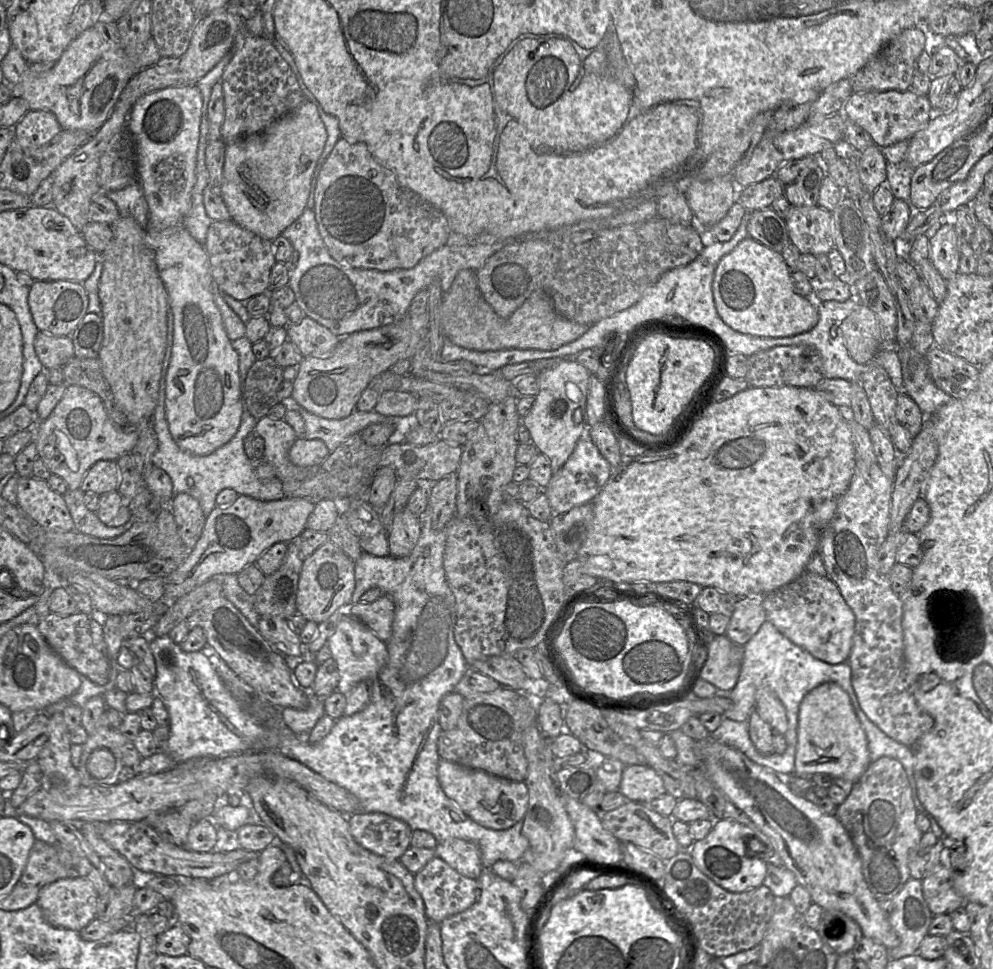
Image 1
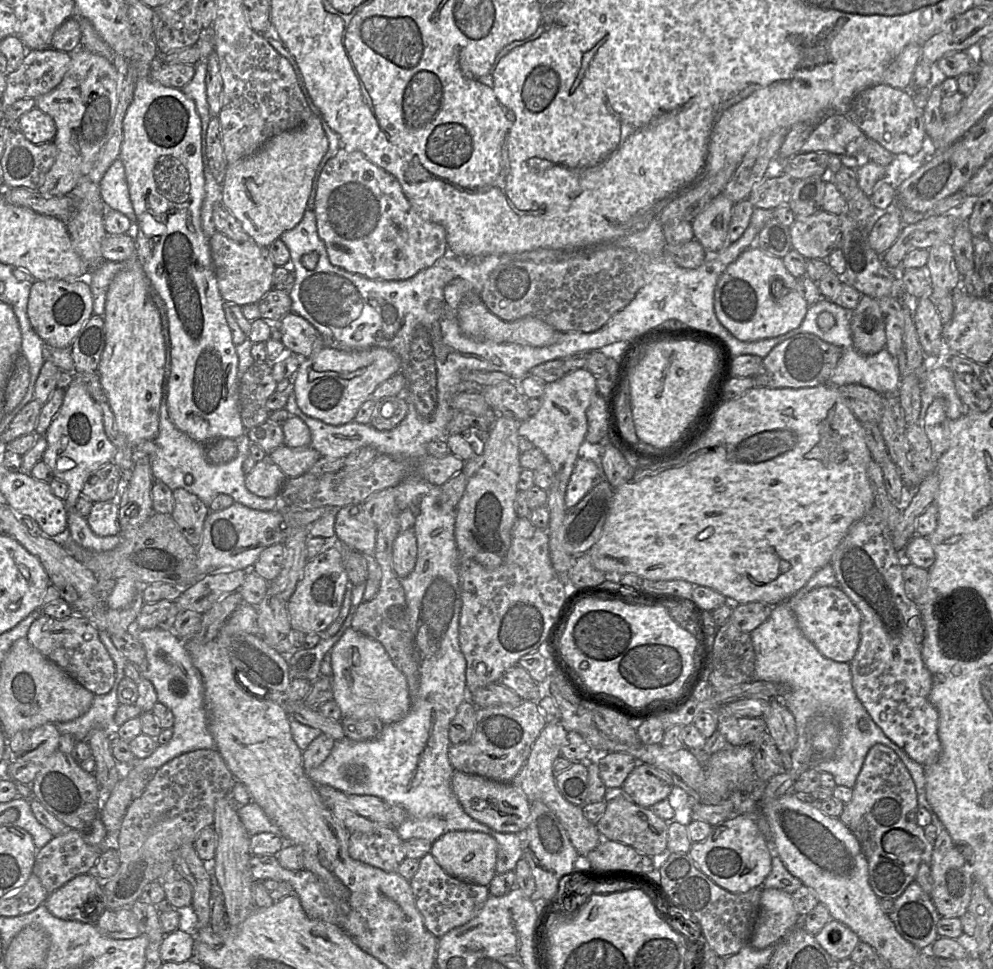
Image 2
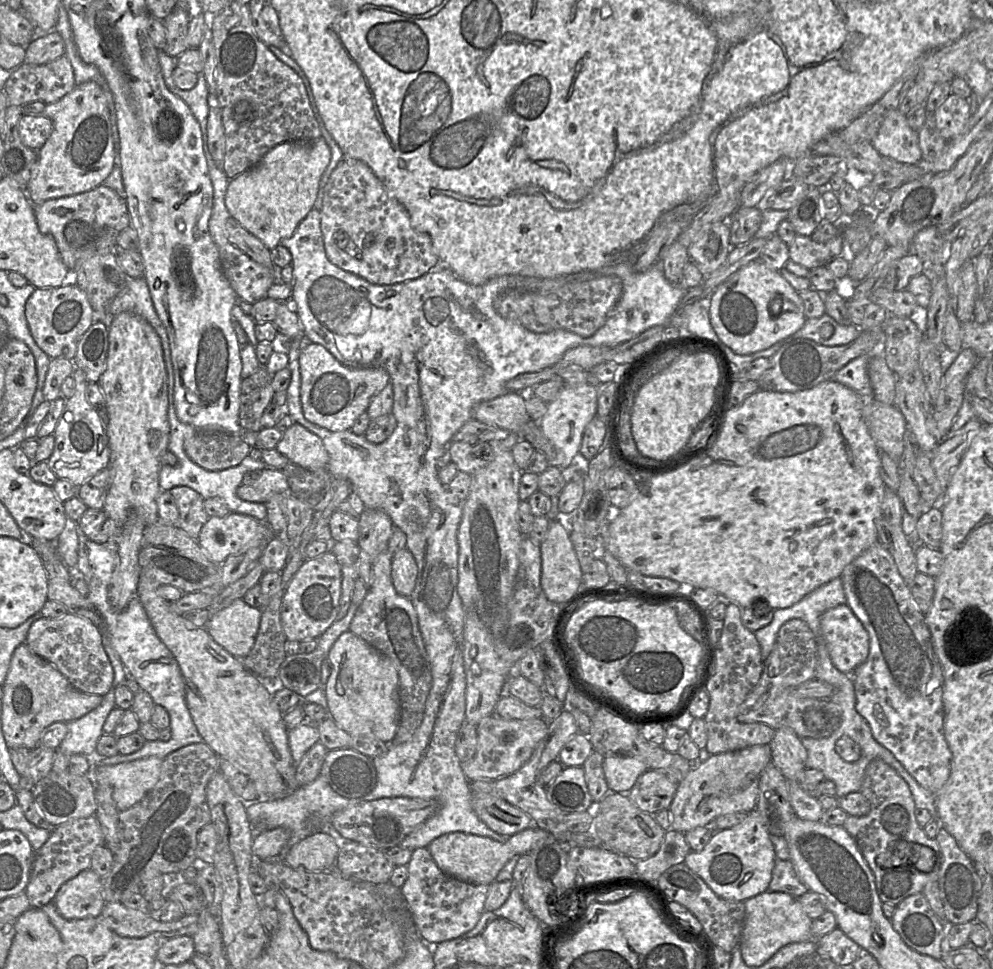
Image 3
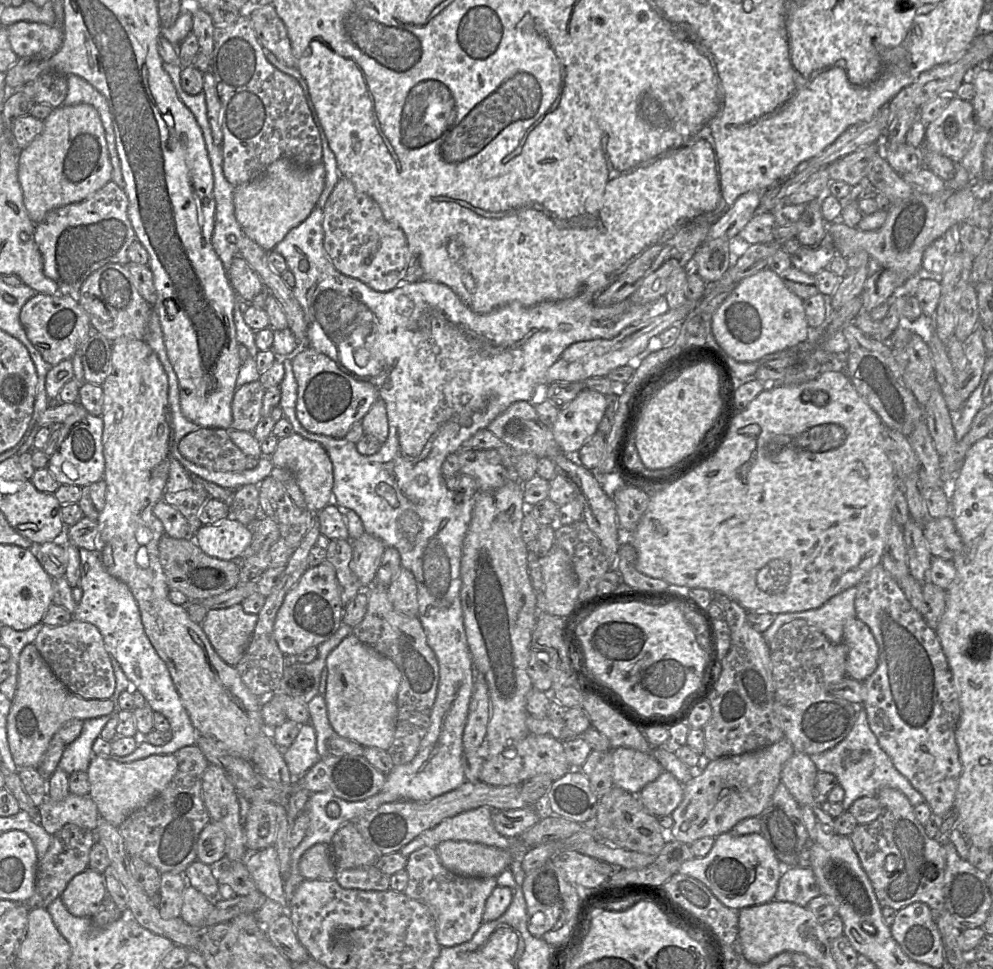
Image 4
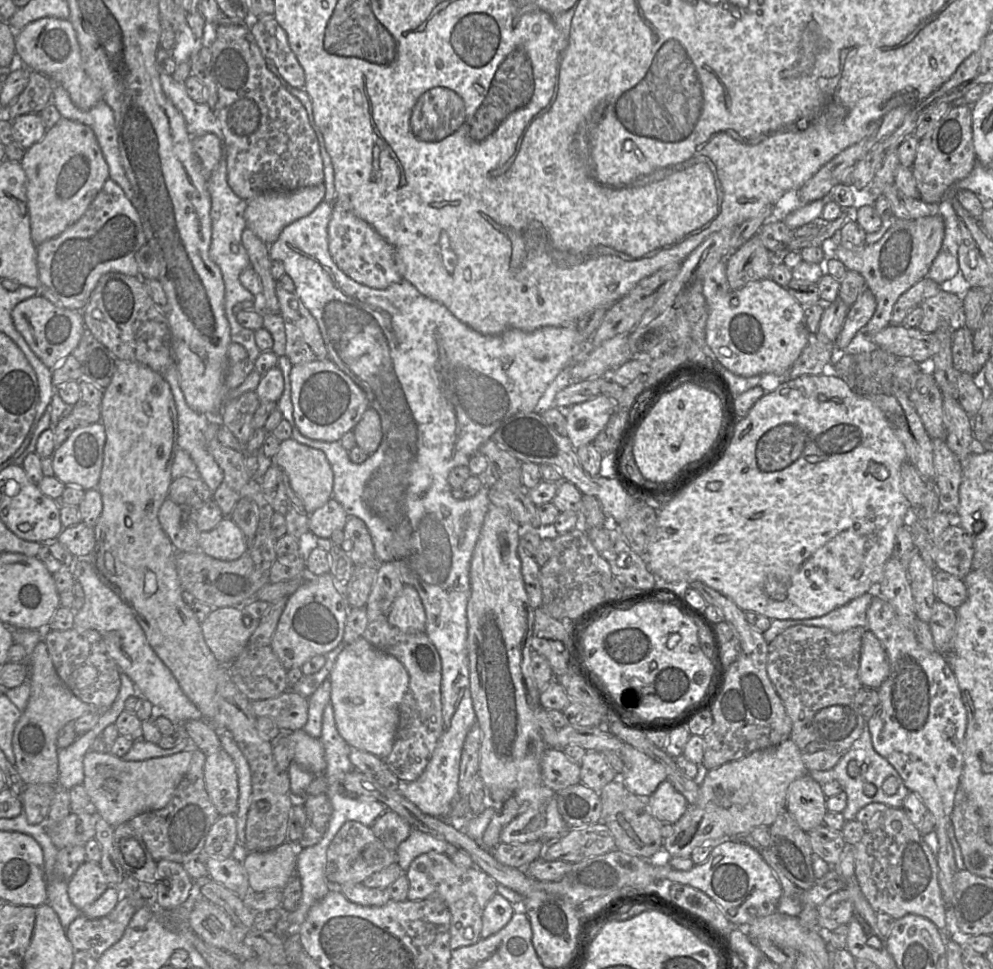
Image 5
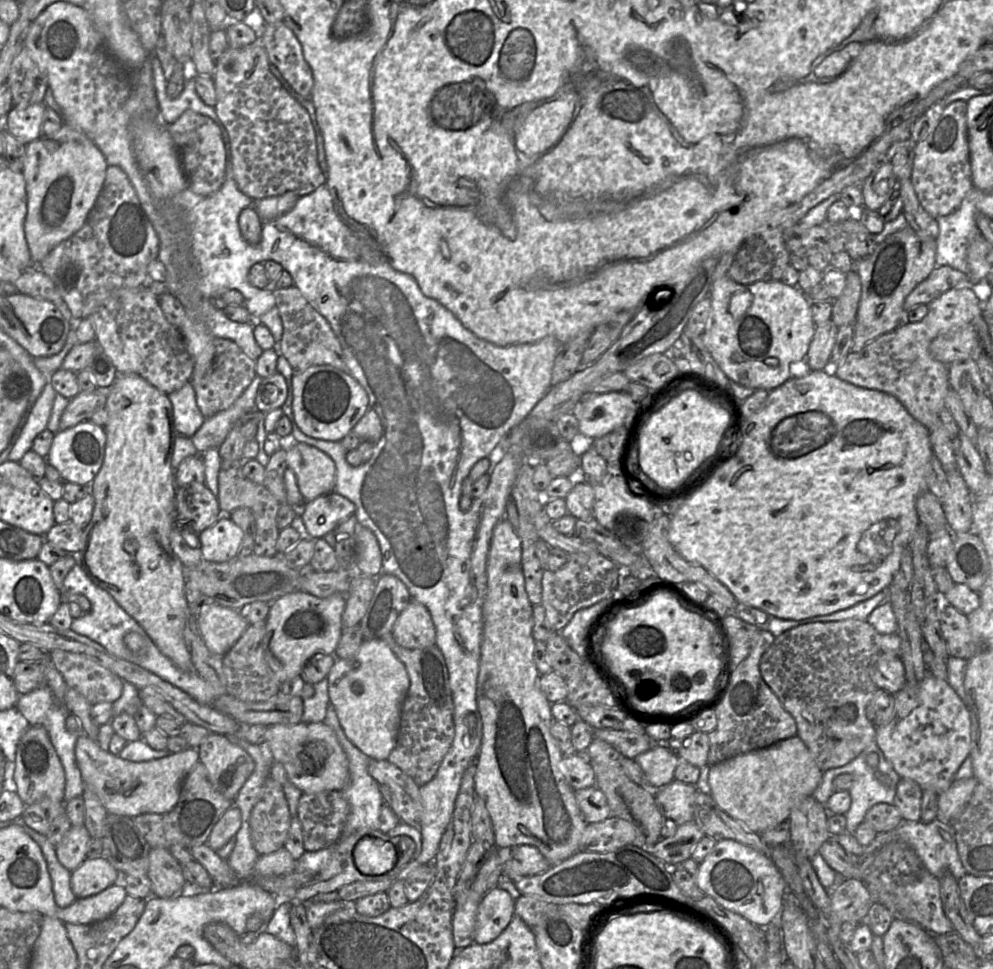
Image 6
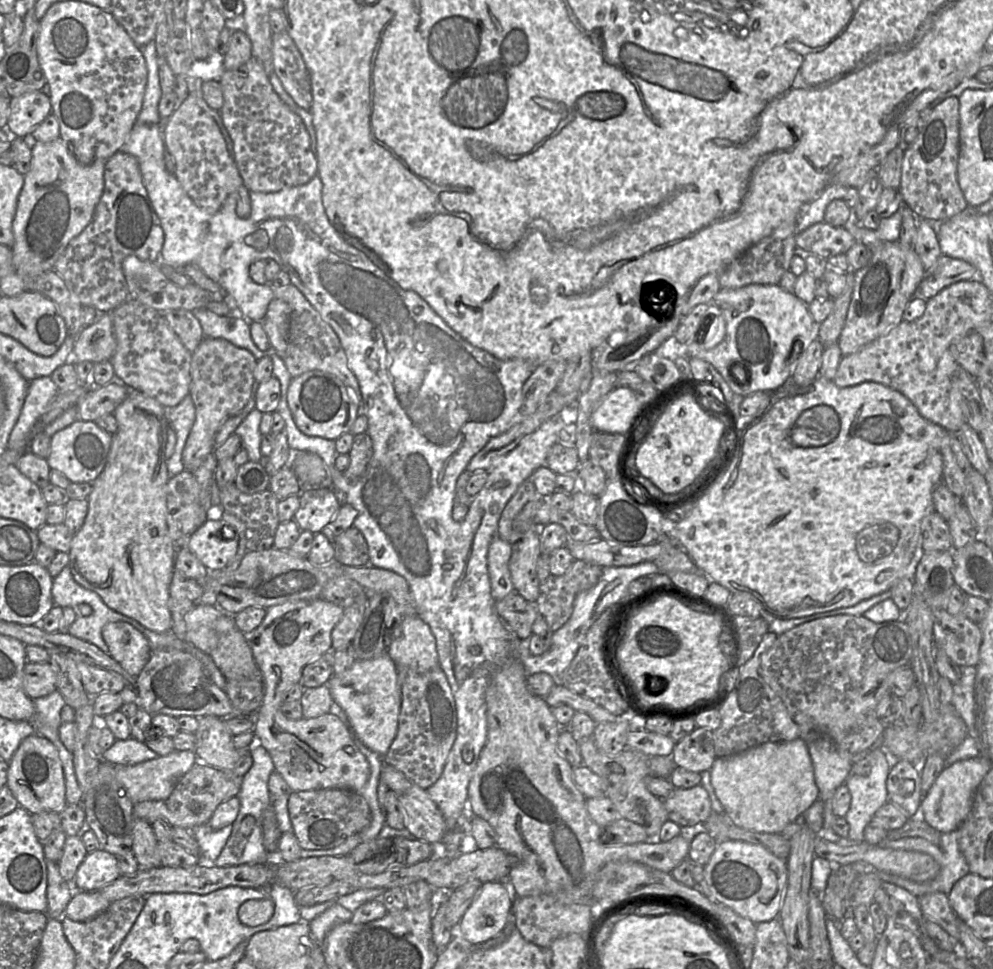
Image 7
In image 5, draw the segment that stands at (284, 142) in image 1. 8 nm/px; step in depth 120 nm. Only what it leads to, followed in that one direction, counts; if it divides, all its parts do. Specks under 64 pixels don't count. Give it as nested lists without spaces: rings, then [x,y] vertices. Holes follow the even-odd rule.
[[[324,182],[296,190],[270,190],[247,201],[244,212],[246,227],[266,244],[271,244],[279,237],[282,230],[293,221],[310,214],[324,200]]]

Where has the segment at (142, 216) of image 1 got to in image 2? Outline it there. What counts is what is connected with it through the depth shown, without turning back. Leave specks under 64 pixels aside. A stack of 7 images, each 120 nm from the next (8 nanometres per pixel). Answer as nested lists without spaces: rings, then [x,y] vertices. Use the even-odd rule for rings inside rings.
[[[119,157],[112,162],[101,179],[100,193],[106,207],[124,214],[132,225],[136,225],[137,221],[129,197],[125,168]]]

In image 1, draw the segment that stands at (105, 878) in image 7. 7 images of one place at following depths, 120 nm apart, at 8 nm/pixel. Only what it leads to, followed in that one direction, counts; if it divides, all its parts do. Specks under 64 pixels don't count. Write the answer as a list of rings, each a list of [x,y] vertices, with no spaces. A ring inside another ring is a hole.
[[[72,875],[43,887],[36,904],[51,926],[80,931],[96,918],[98,899],[91,881]]]

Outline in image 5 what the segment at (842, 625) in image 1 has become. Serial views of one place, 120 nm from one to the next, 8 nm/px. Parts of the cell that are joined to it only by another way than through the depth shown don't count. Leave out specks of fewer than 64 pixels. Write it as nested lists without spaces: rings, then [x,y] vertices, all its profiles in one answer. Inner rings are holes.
[[[867,628],[862,635],[858,677],[863,687],[878,689],[889,675],[887,653],[880,640]]]

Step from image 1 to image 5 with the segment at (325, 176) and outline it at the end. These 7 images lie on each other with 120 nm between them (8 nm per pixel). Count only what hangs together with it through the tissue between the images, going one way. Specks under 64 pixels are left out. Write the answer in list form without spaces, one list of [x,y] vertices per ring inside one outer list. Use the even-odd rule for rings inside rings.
[[[333,202],[328,224],[328,248],[336,265],[353,279],[374,288],[386,288],[403,279],[397,264],[395,248],[383,238],[367,221],[343,206]]]

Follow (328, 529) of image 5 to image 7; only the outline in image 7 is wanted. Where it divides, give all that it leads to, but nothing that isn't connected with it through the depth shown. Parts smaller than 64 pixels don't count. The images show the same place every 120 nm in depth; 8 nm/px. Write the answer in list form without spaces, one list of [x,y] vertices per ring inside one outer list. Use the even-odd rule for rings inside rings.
[[[328,487],[302,490],[300,506],[293,520],[302,531],[316,535],[332,522],[343,503],[340,496],[338,498],[334,490]]]

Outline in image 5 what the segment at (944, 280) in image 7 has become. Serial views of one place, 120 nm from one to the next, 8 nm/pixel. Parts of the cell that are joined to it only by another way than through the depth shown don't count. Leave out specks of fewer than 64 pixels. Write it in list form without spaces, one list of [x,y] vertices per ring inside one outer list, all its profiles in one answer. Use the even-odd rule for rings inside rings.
[[[927,276],[919,280],[904,292],[893,306],[890,324],[902,324],[904,318],[913,308],[920,306],[923,300],[937,294],[941,285]]]

